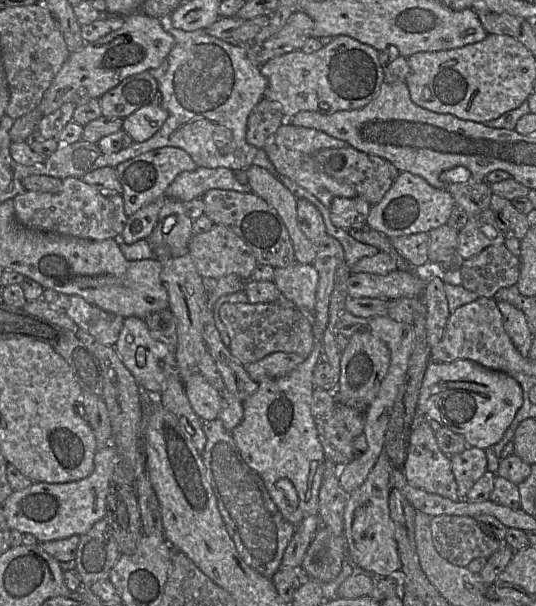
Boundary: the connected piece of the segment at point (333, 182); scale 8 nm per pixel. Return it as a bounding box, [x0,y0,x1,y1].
[263,123,357,208]

